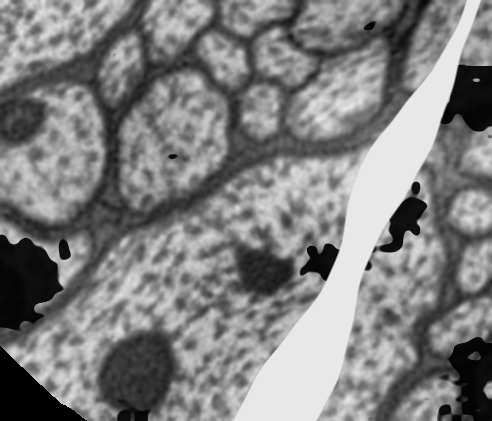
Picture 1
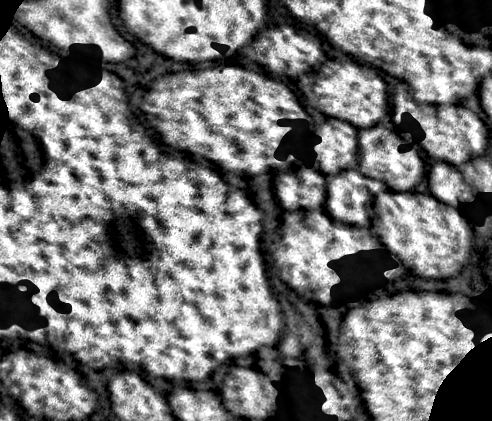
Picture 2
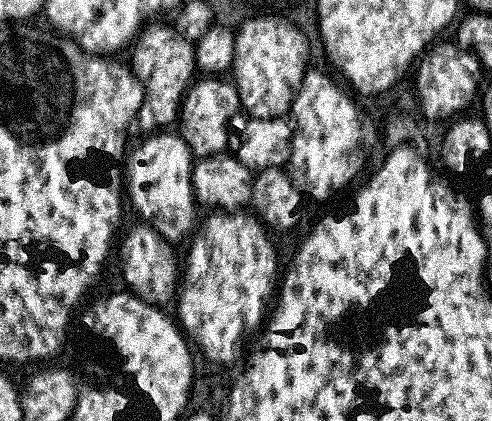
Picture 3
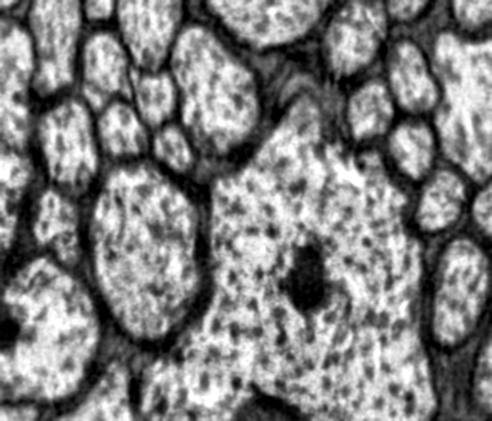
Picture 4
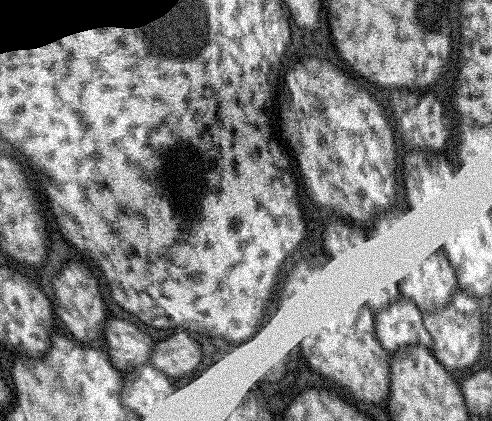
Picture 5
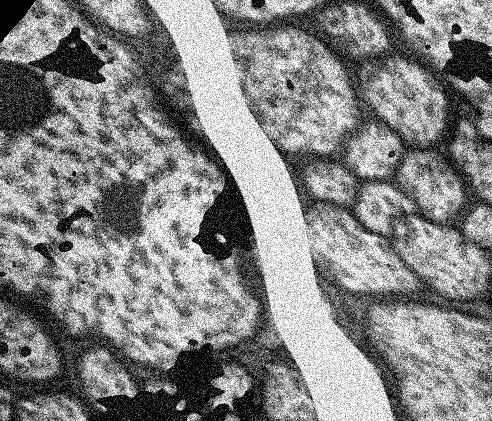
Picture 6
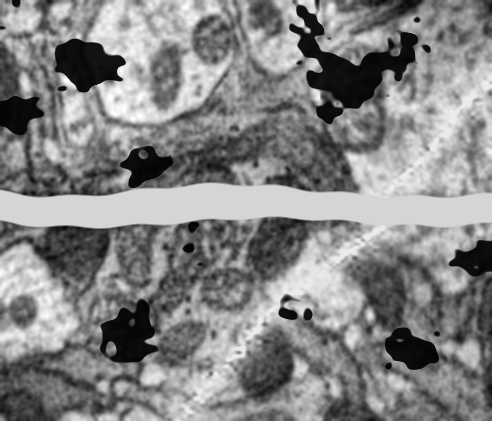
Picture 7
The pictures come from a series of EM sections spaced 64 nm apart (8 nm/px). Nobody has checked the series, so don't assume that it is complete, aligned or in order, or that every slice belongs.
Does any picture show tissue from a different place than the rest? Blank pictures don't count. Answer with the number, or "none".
7

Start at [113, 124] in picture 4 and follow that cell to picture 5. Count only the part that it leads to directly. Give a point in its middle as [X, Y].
[428, 279]

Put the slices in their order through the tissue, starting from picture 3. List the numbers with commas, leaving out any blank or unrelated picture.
3, 1, 6, 2, 5, 4

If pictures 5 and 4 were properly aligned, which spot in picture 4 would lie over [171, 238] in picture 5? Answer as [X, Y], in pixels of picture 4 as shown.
[329, 245]

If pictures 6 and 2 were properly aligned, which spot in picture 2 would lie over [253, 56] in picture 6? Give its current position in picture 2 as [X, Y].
[196, 96]

